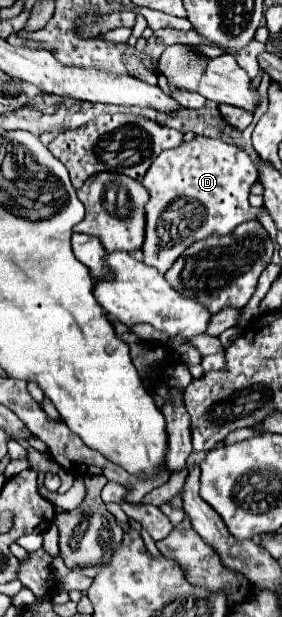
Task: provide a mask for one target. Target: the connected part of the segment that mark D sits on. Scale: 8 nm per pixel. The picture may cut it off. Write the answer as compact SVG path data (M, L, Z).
M194 137L180 147L162 151L140 181L150 193L144 243L140 247L144 265L156 267L156 271L164 275L192 243L214 233L228 235L240 223L260 219L264 207L252 207L248 201L250 185L256 177L256 167L248 153L220 139Z

